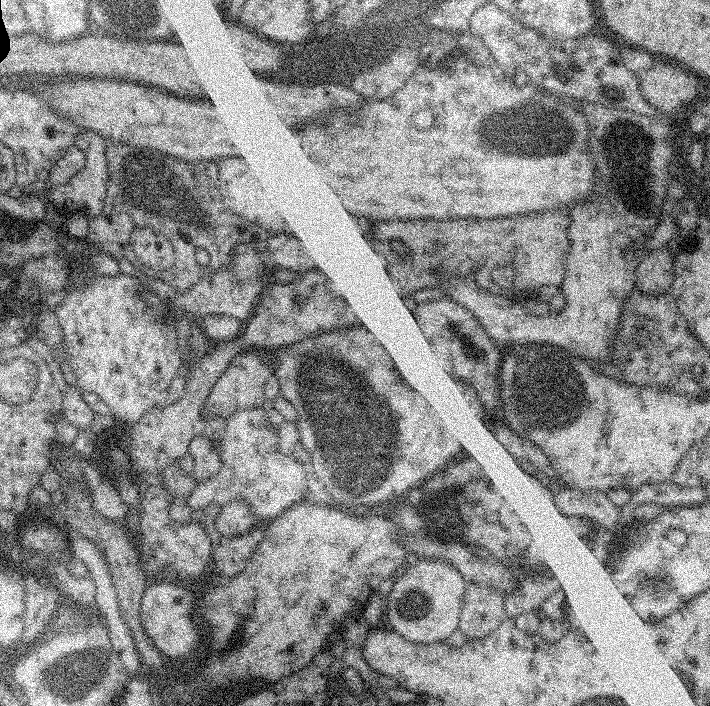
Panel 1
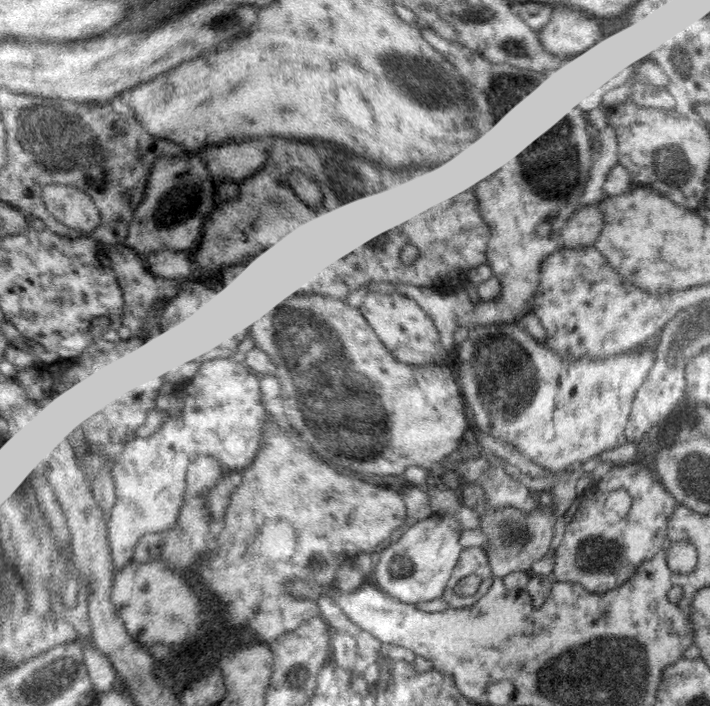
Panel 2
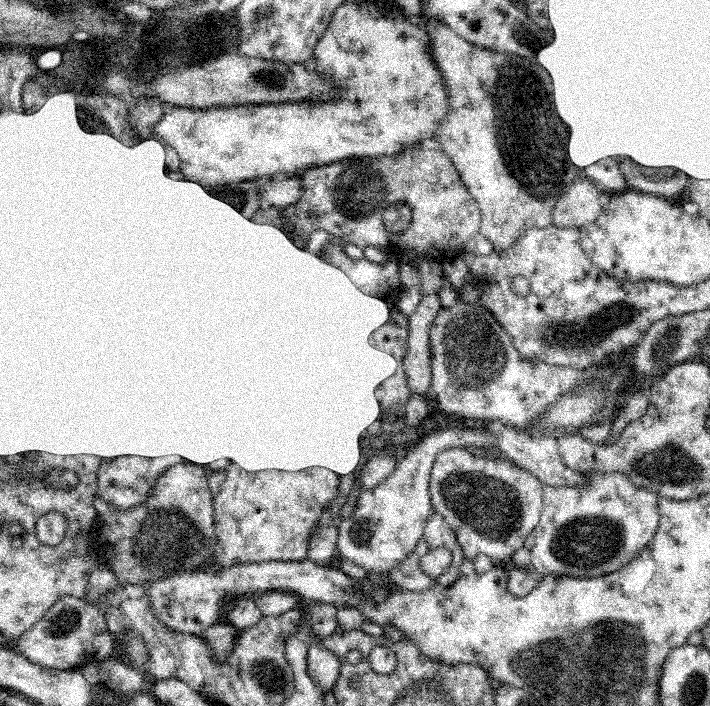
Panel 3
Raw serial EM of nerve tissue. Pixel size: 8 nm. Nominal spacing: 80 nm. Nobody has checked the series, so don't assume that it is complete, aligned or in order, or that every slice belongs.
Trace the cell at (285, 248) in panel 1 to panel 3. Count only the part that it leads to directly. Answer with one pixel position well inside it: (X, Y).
(282, 194)

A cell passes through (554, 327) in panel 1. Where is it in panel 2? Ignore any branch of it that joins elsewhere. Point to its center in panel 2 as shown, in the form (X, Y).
(547, 147)

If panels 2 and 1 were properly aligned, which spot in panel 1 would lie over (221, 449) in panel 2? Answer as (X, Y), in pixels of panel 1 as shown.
(246, 502)

